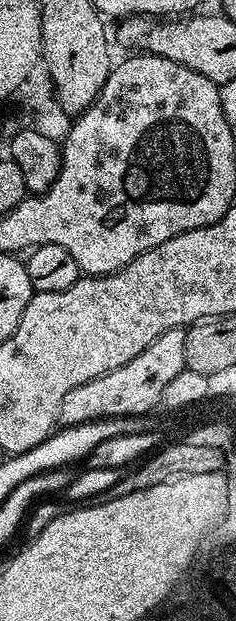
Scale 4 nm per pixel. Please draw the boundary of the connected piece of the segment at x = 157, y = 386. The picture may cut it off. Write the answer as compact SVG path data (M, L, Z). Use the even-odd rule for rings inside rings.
M176 327L170 331L164 331L154 343L147 345L147 349L143 349L143 353L139 353L131 361L127 361L127 365L119 365L119 369L108 371L105 375L95 377L83 385L71 389L71 393L67 393L67 397L63 397L63 401L59 405L58 420L64 426L70 427L76 423L89 423L92 419L120 419L127 415L148 416L150 414L148 411L161 403L161 394L163 389L167 389L167 381L171 381L171 377L179 377L179 373L186 370L184 344L185 331L182 328Z

